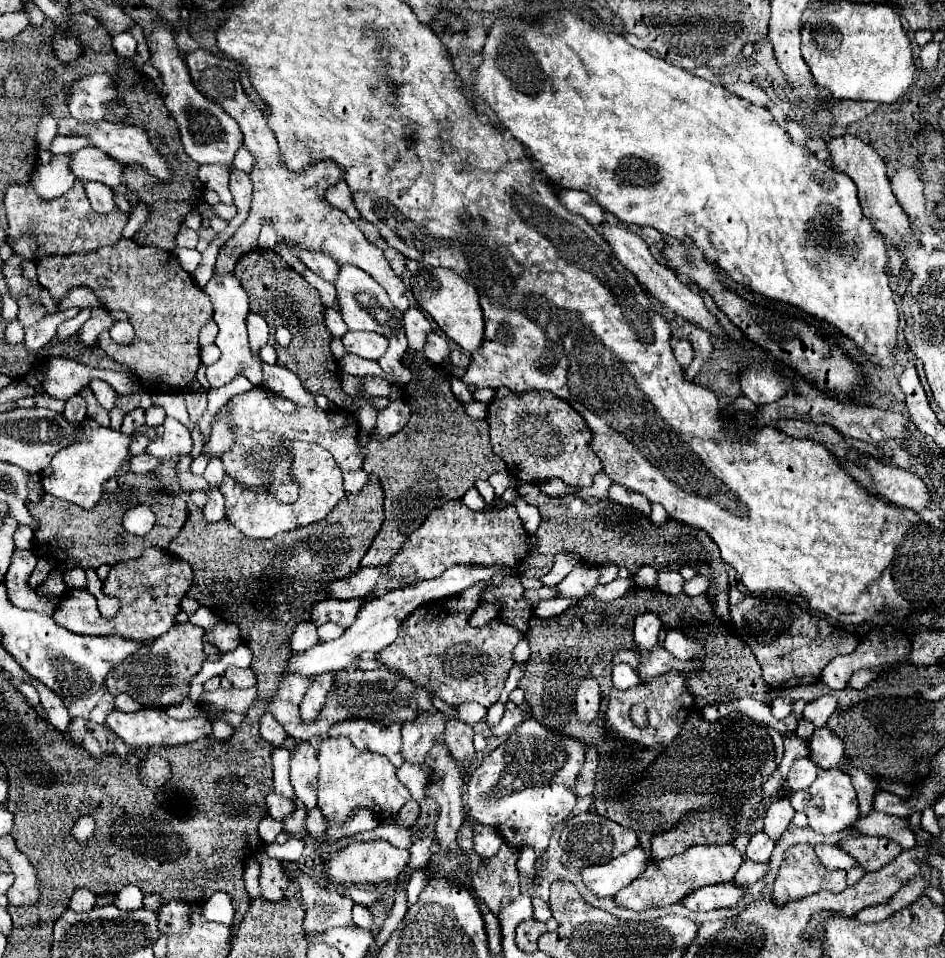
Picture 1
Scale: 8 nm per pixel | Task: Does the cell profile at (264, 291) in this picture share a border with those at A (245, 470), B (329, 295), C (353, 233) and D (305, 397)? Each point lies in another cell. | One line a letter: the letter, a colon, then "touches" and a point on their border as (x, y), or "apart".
A: touches (344, 410)
B: touches (315, 288)
C: touches (250, 250)
D: touches (297, 376)

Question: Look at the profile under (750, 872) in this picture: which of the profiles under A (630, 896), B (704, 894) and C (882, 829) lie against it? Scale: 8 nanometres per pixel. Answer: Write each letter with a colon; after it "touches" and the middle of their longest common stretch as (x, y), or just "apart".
A: touches (737, 870)
B: touches (737, 885)
C: apart

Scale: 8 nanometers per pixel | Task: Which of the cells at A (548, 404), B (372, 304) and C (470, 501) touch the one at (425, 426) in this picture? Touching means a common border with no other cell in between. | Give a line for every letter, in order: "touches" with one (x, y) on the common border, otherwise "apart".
A: touches (492, 446)
B: touches (410, 377)
C: touches (467, 491)

